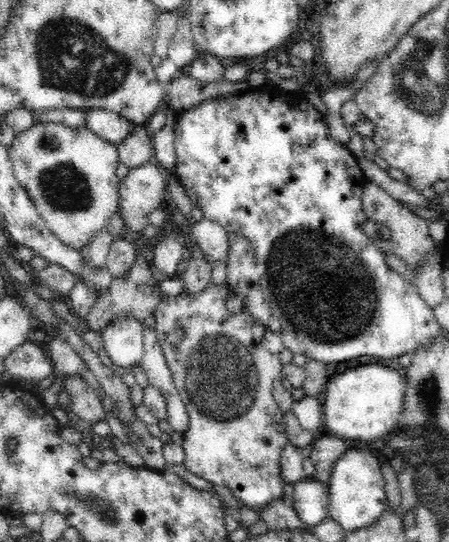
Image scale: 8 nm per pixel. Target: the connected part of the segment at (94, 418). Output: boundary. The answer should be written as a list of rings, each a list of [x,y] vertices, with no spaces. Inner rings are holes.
[[[68,376],[63,386],[67,389],[66,395],[71,397],[71,406],[63,414],[91,424],[98,424],[106,419],[101,400],[82,376]]]

